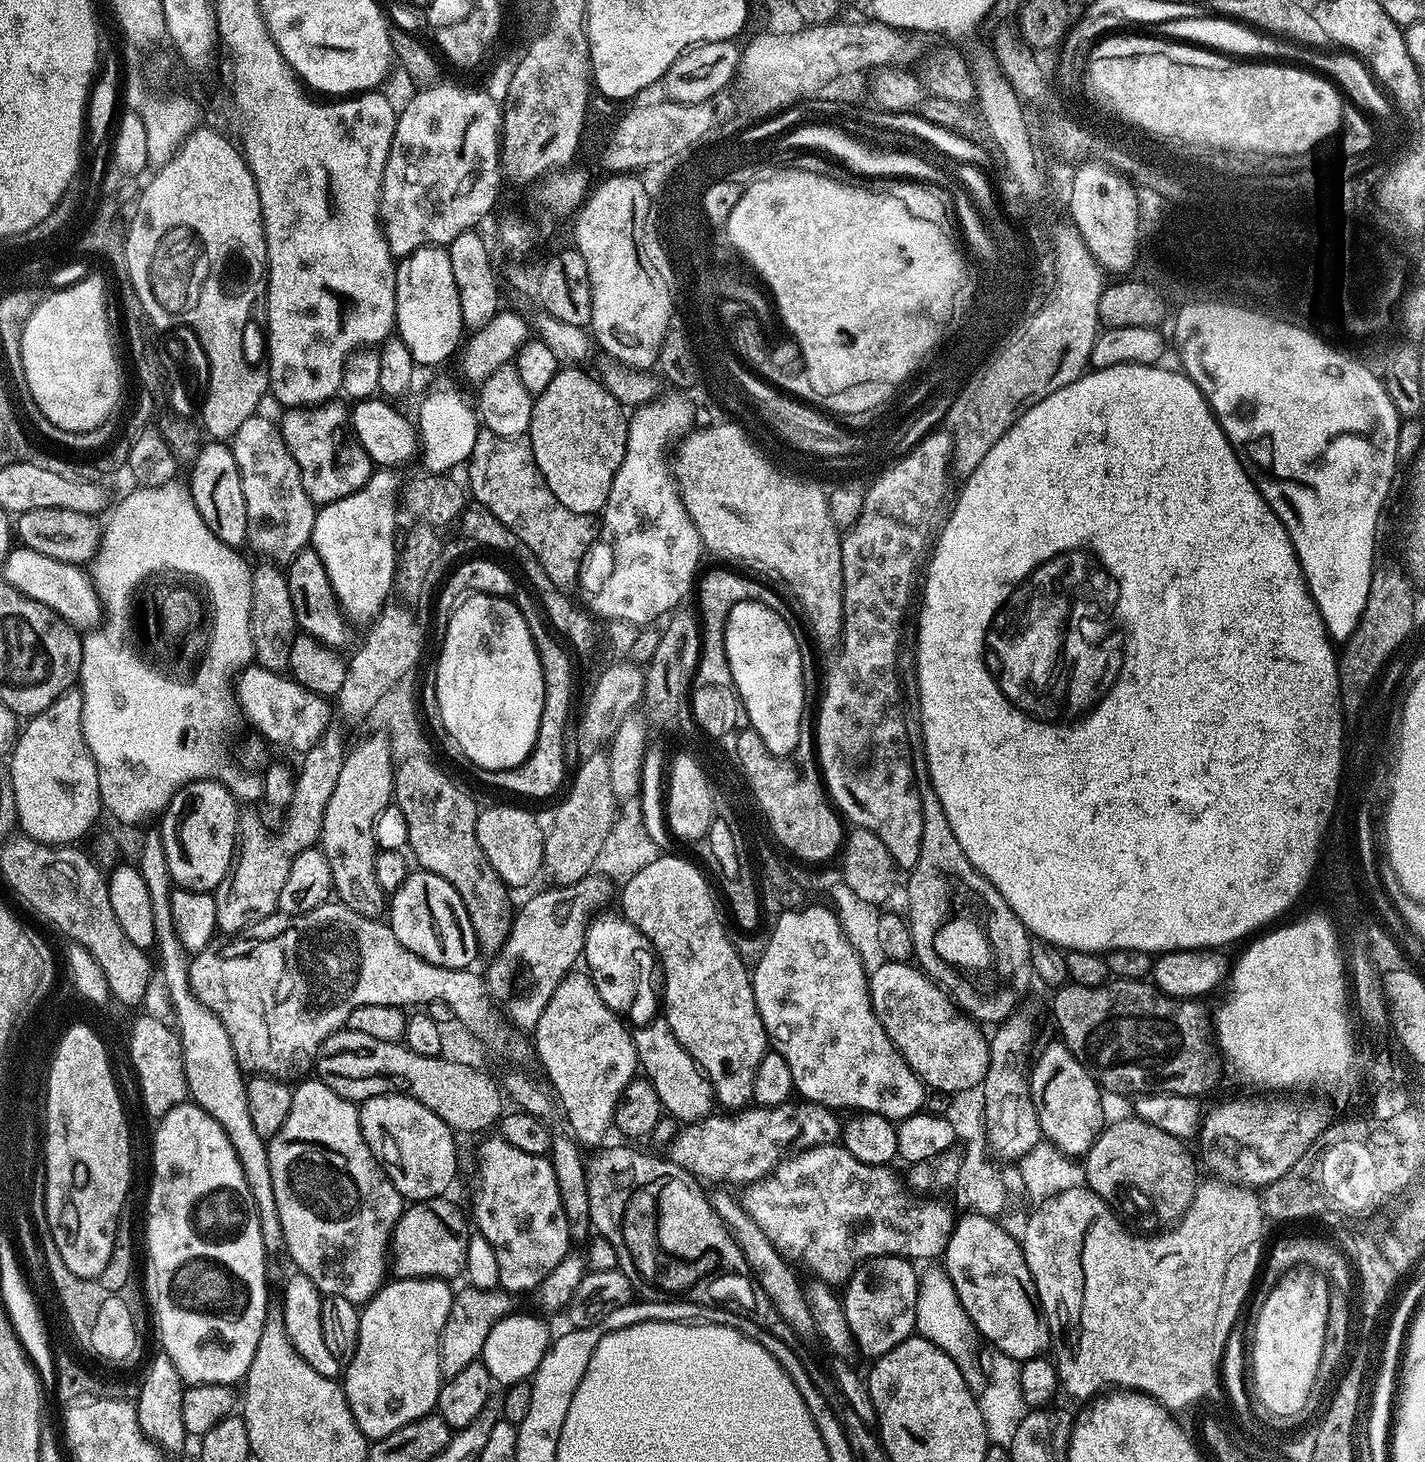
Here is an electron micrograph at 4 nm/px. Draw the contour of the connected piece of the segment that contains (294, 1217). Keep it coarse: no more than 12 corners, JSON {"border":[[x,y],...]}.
{"border":[[292,1088],[267,1149],[286,1256],[324,1296],[386,1283],[406,1201],[357,1105]]}

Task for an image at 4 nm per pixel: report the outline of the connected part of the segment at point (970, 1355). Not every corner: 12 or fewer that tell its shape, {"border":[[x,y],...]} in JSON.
{"border":[[943,1267],[916,1285],[916,1332],[985,1386],[981,1337]]}

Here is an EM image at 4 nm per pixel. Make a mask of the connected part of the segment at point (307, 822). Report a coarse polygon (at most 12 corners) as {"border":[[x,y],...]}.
{"border":[[324,735],[296,772],[280,832],[239,813],[216,926],[273,915],[294,858],[319,841],[346,755]]}

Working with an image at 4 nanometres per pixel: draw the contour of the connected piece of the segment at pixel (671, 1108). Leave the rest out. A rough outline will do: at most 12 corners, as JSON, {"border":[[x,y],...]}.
{"border":[[667,1020],[637,1027],[639,1067],[667,1115],[713,1115],[712,1083]]}

